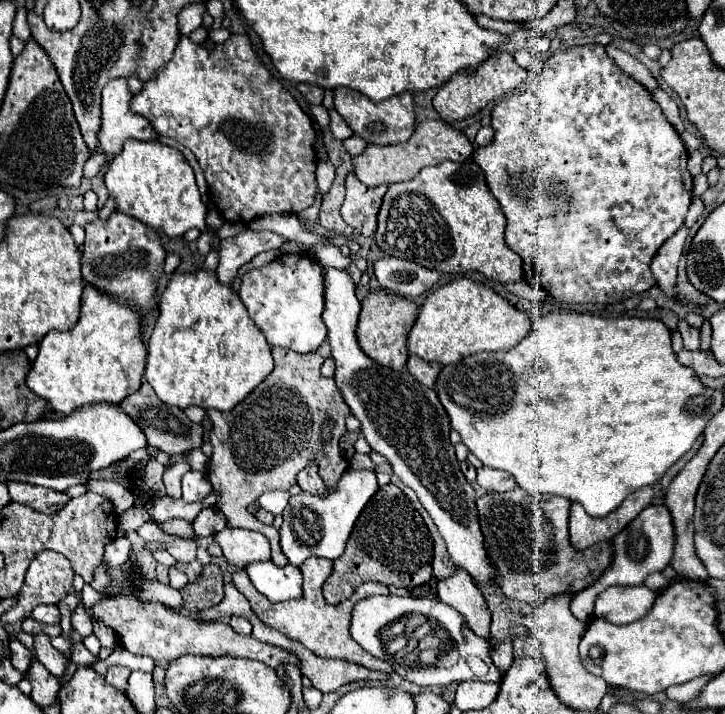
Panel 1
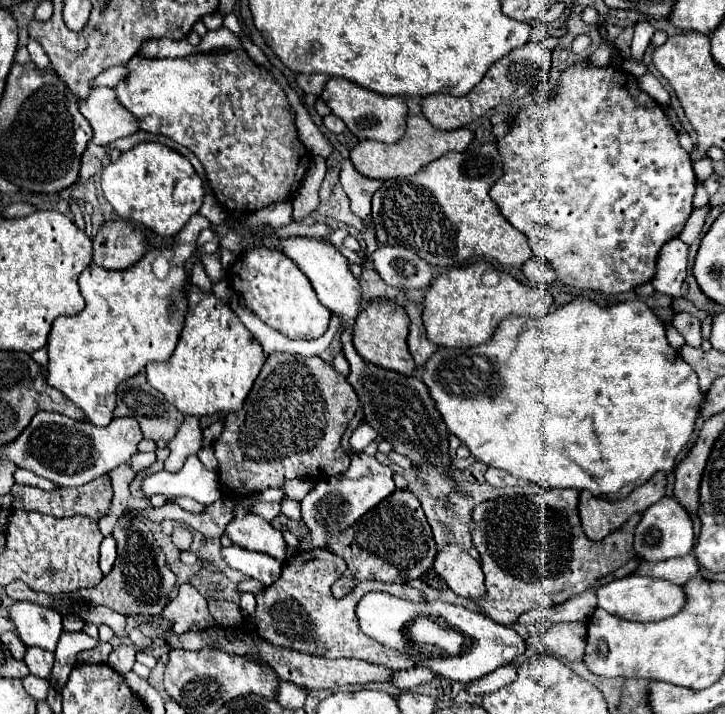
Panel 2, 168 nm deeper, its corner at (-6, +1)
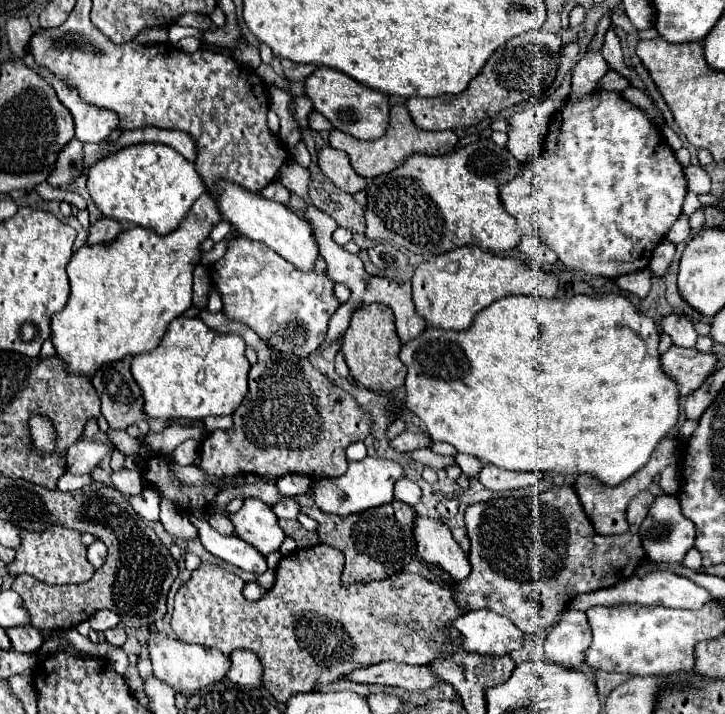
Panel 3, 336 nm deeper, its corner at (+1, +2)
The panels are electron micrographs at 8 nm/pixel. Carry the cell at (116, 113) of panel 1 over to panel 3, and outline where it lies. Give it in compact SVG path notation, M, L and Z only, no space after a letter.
M32 52L24 54L24 64L28 64L32 70L38 70L40 76L56 90L60 102L70 110L72 118L74 118L74 126L76 126L76 138L80 142L104 142L108 140L108 136L118 128L118 114L106 108L98 108L92 106L88 102L84 102L76 88L70 88L68 84L60 82L60 78L54 78L54 74L42 66L36 66L36 60L32 56Z

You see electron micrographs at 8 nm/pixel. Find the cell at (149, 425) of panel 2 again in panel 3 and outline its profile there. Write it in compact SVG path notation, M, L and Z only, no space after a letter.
M132 356L106 364L96 372L92 384L102 402L102 416L114 430L126 430L144 418L144 396L130 372Z

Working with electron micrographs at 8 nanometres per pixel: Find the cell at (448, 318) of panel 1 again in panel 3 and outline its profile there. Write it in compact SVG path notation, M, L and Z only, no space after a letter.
M456 248L448 254L436 256L432 262L424 262L414 268L412 292L418 314L432 328L444 330L468 330L476 314L488 308L498 298L512 294L534 294L540 298L554 298L558 290L558 280L552 274L536 266L522 264L514 258L500 258L480 248Z

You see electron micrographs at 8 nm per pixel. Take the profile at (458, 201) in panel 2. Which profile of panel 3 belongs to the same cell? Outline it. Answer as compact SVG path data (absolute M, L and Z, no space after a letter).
M492 140L468 144L448 156L410 156L400 168L368 182L366 194L366 236L374 242L390 242L412 254L440 256L452 248L476 246L486 252L508 252L518 246L522 232L516 220L502 208L498 188L520 172L520 162Z

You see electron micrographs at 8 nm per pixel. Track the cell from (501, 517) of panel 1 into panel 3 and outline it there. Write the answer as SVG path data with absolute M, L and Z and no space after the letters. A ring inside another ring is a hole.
M554 486L536 498L530 510L526 510L528 504L522 498L498 498L466 508L472 572L466 580L456 584L454 594L462 610L492 610L510 618L524 634L550 628L576 594L614 586L636 572L646 556L638 528L654 502L648 490L640 492L628 506L628 532L620 536L600 536L586 518L572 486ZM556 512L560 514L558 522L552 518L556 526L548 526L544 518Z

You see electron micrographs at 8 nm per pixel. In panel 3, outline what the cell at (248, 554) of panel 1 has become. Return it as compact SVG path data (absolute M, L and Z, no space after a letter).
M246 498L244 506L228 516L234 524L234 534L258 548L264 556L278 552L284 542L284 532L268 504L258 498Z

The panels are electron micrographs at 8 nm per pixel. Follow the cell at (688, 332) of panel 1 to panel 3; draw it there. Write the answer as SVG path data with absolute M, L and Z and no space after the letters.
M668 314L662 318L662 332L672 336L676 346L682 348L692 348L696 344L696 330L692 326L692 320L688 316L678 316L678 314Z

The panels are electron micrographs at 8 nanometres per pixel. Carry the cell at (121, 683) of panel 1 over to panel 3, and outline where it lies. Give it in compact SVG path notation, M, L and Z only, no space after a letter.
M118 626L110 628L110 630L106 630L106 640L110 644L114 644L114 646L122 646L126 642L126 632L122 628L118 628Z

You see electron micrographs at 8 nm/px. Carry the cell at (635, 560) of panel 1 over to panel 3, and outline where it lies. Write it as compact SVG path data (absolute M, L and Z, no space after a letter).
M658 496L640 526L642 546L646 550L646 556L654 562L682 562L684 554L694 546L694 536L696 528L688 518L684 518L676 496Z

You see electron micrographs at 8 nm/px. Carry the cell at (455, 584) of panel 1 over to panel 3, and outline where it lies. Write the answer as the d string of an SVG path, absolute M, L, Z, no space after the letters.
M416 516L416 542L418 558L444 568L456 582L468 578L472 564L460 544L452 538L446 524L434 518Z

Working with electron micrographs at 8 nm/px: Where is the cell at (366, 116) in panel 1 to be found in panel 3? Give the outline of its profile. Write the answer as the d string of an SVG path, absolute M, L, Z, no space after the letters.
M318 68L312 76L306 78L306 96L314 102L314 108L324 114L336 130L342 130L344 134L350 134L360 140L374 140L388 130L388 96L382 92L376 92L364 84L358 84L354 78L336 72L334 68Z

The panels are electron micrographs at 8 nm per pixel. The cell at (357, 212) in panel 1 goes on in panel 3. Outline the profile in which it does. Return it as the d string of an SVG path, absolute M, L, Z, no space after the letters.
M324 146L320 150L320 156L318 156L318 166L332 180L332 184L336 188L344 190L346 194L356 194L356 192L362 192L366 188L366 180L360 178L352 170L348 156L340 150Z

